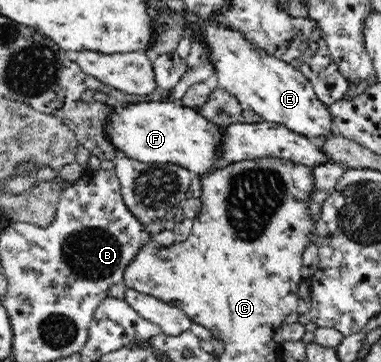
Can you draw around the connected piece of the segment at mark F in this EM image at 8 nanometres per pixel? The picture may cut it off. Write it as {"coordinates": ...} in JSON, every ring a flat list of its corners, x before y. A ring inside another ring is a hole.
{"coordinates":[[170,99,128,104,120,112,108,114,106,135,119,155,144,163,177,164,196,175,209,175,224,166,223,128,206,120,196,109]]}

